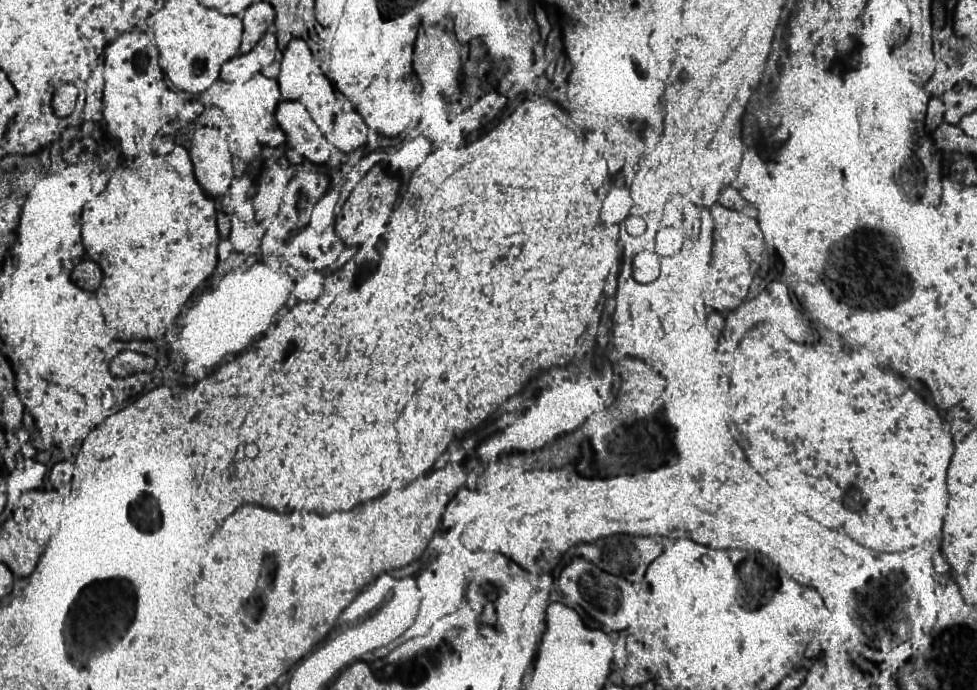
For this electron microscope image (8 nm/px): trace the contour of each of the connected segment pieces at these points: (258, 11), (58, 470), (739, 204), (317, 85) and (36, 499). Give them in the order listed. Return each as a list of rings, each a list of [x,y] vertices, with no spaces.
[[[255,2],[243,12],[245,34],[243,34],[241,54],[253,52],[253,48],[261,40],[261,32],[265,32],[265,26],[269,24],[267,20],[271,20],[271,18],[275,18],[275,12],[267,2]]]
[[[59,462],[51,470],[51,482],[55,488],[59,488],[59,492],[63,496],[67,496],[71,492],[71,484],[69,484],[71,476],[73,476],[73,464],[71,462]]]
[[[727,188],[723,194],[721,194],[721,200],[719,200],[725,208],[731,208],[731,210],[743,210],[745,206],[745,200],[741,198],[741,194],[735,190],[735,188]]]
[[[325,76],[313,78],[301,96],[301,104],[309,110],[311,118],[317,122],[323,134],[333,130],[333,120],[337,114],[337,94]]]
[[[57,490],[33,492],[33,504],[27,506],[27,508],[17,508],[15,514],[5,522],[7,538],[5,538],[3,546],[1,546],[1,554],[3,554],[5,562],[7,562],[7,566],[15,574],[29,576],[37,568],[37,564],[39,564],[39,560],[41,560],[49,540],[51,540],[51,534],[57,528],[55,526],[57,508],[61,508],[61,494]]]

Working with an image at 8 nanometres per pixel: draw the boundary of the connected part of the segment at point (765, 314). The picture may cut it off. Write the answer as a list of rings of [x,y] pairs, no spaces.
[[[773,280],[773,282],[767,286],[765,292],[761,292],[761,294],[759,294],[757,298],[753,298],[753,300],[743,302],[735,312],[731,312],[731,314],[727,316],[727,328],[725,328],[723,334],[721,334],[721,338],[723,338],[723,340],[721,340],[721,346],[727,346],[727,348],[735,350],[735,348],[739,346],[739,342],[743,342],[743,338],[747,336],[747,330],[749,330],[751,326],[759,324],[759,322],[765,322],[765,320],[769,320],[769,322],[781,326],[783,332],[785,332],[791,340],[797,340],[797,342],[815,342],[815,340],[819,340],[819,332],[817,332],[815,328],[811,328],[811,322],[807,320],[807,316],[805,316],[801,310],[795,308],[787,284],[781,282],[781,280]]]

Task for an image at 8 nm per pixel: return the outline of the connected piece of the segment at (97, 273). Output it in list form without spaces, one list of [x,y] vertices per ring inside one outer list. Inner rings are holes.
[[[81,260],[81,262],[73,268],[73,272],[71,272],[71,280],[73,280],[73,284],[77,284],[79,288],[89,290],[89,292],[95,292],[95,290],[99,288],[101,280],[103,280],[103,272],[101,272],[101,268],[99,268],[95,262],[91,262],[91,260]]]

